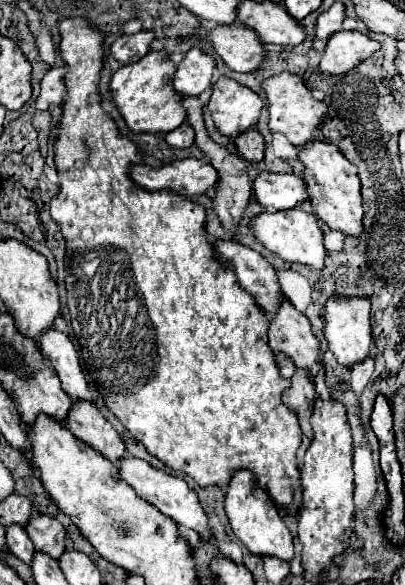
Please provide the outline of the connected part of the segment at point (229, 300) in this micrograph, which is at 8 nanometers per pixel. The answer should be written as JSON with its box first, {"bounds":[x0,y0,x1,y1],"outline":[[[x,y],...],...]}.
{"bounds":[51,17,303,561],"outline":[[[63,17],[63,19],[59,19],[57,27],[59,27],[59,33],[61,33],[61,43],[59,43],[61,59],[65,61],[69,71],[65,75],[67,101],[63,105],[63,115],[57,123],[57,139],[55,139],[55,167],[59,171],[59,183],[61,183],[59,187],[61,189],[51,199],[51,217],[61,227],[63,239],[67,243],[67,251],[65,251],[65,275],[67,275],[65,277],[65,287],[67,287],[67,301],[69,301],[69,311],[71,311],[71,327],[73,327],[73,335],[75,335],[81,359],[83,359],[85,373],[89,375],[89,381],[95,387],[95,391],[103,397],[109,411],[125,425],[125,429],[137,441],[141,441],[145,445],[145,449],[153,457],[157,457],[159,461],[163,461],[167,467],[171,467],[175,471],[187,473],[201,487],[209,487],[209,485],[225,487],[229,483],[227,491],[225,491],[225,513],[229,517],[229,523],[233,527],[235,537],[251,553],[255,553],[255,555],[273,555],[273,557],[279,557],[281,561],[291,561],[293,553],[295,553],[293,537],[291,537],[287,525],[283,523],[277,505],[289,507],[289,509],[299,509],[301,507],[299,505],[301,485],[299,485],[299,467],[297,467],[295,453],[301,447],[303,433],[301,433],[299,423],[297,423],[297,413],[281,401],[281,393],[289,387],[289,381],[279,375],[279,367],[275,363],[275,353],[271,351],[269,341],[267,341],[269,317],[265,315],[265,311],[261,311],[261,307],[257,305],[253,295],[249,295],[247,291],[243,291],[239,287],[239,281],[235,277],[233,267],[227,261],[223,261],[219,257],[219,253],[215,253],[215,243],[207,239],[207,231],[205,231],[205,207],[201,207],[199,203],[189,201],[189,199],[185,199],[185,197],[181,197],[173,191],[167,191],[167,189],[145,191],[135,181],[131,181],[131,175],[129,175],[131,165],[141,163],[143,157],[141,157],[141,151],[137,149],[137,145],[131,139],[127,139],[125,135],[119,133],[115,121],[101,107],[101,95],[99,95],[97,85],[99,85],[99,77],[101,77],[101,69],[103,69],[103,57],[105,57],[103,33],[97,27],[91,27],[89,21],[83,19],[83,17]]]}

